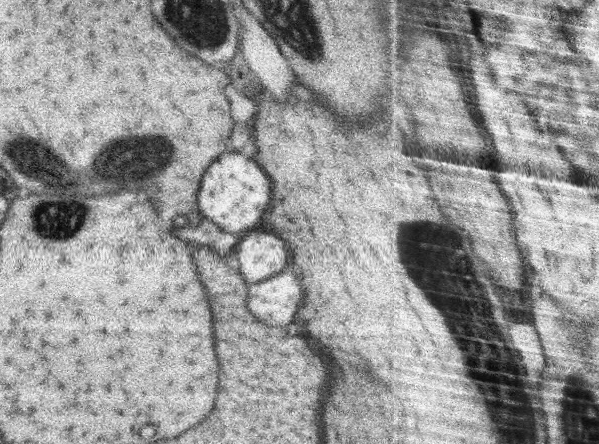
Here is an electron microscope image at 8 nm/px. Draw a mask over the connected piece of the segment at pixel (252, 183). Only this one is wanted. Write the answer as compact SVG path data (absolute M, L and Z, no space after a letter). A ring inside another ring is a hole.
M227 151L205 170L197 193L197 205L203 217L215 222L225 232L243 236L260 222L268 210L272 192L271 180L254 157Z

